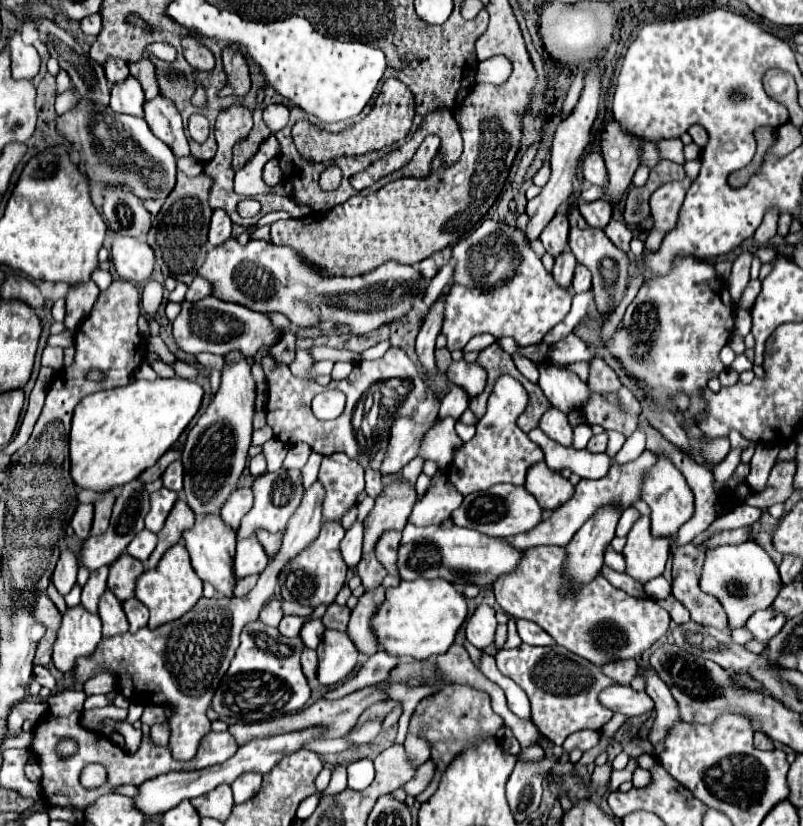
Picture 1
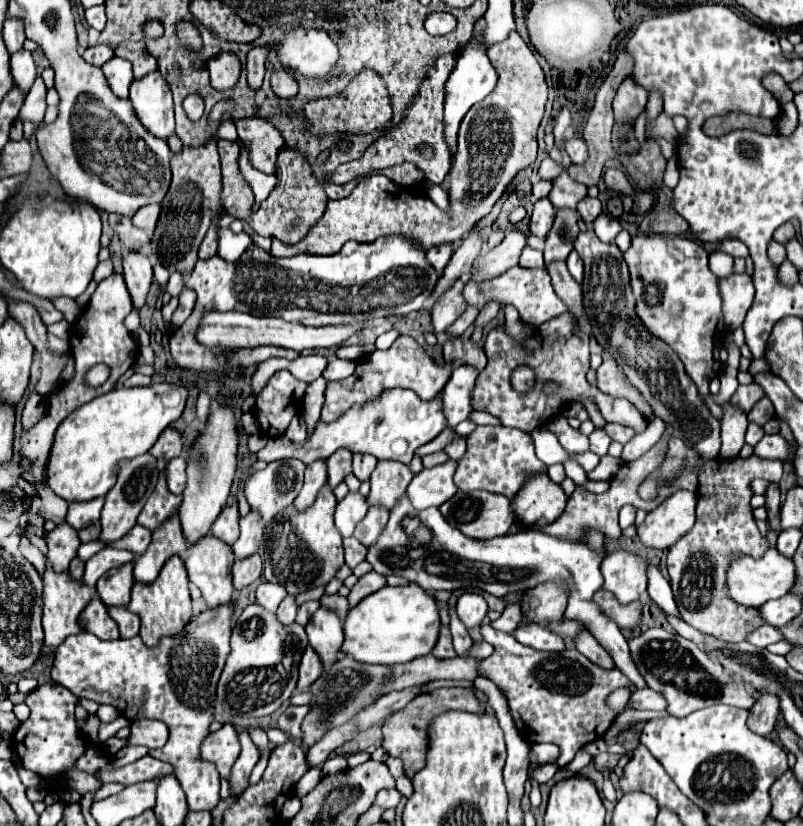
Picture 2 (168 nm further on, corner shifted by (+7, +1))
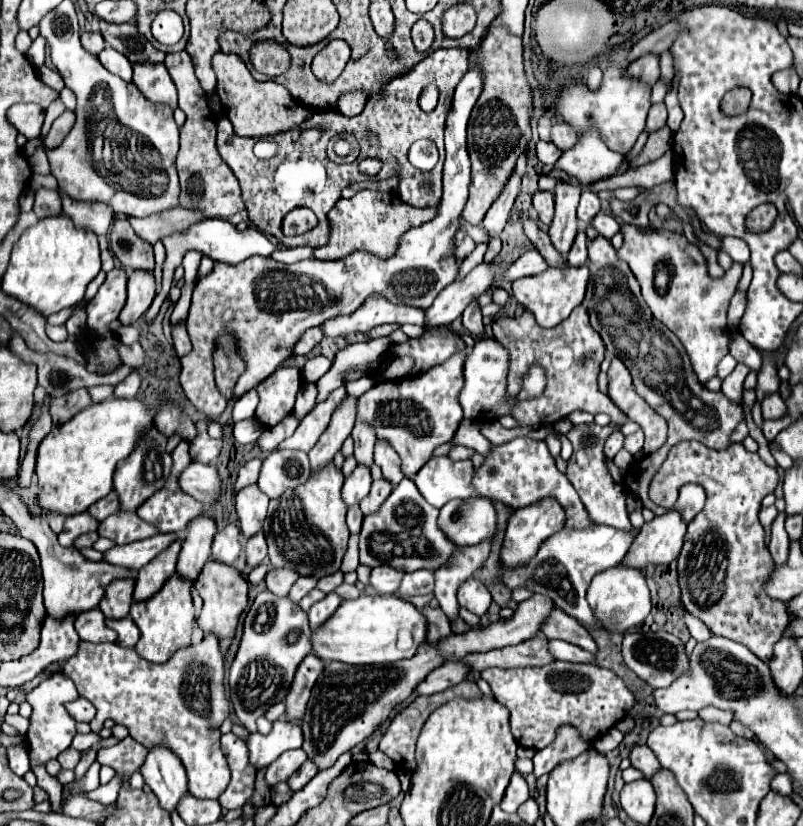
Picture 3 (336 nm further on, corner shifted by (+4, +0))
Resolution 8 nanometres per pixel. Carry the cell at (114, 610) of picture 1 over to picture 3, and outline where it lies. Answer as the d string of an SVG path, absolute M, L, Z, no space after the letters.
M98 607L78 615L78 619L76 619L76 631L78 631L82 641L90 641L90 643L116 641L116 631L106 627L104 615L102 615L102 611Z

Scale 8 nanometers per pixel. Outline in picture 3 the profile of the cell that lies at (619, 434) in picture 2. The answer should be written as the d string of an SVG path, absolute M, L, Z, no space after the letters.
M640 429L640 431L636 431L634 435L628 435L628 437L626 437L624 449L626 449L626 451L630 451L630 453L634 455L634 453L642 451L642 445L644 445L644 431Z

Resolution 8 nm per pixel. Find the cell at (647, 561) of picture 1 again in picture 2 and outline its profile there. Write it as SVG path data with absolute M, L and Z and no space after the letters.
M609 552L601 562L601 572L605 578L603 588L611 590L621 604L639 600L647 588L647 566L649 558L639 552Z

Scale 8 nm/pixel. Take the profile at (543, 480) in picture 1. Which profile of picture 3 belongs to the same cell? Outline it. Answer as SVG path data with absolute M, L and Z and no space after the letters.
M542 499L528 507L516 509L508 521L508 529L500 551L502 567L514 567L514 563L526 563L526 559L530 559L530 555L538 551L538 547L542 545L542 539L548 539L550 535L554 535L554 531L560 531L564 527L564 521L566 521L566 515L560 503L554 499Z

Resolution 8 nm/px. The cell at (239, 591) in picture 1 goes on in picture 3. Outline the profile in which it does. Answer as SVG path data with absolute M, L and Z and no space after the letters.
M260 531L258 535L250 537L248 543L246 543L246 563L250 567L256 567L260 565L268 555L268 547L266 547L266 539L264 539L264 533Z

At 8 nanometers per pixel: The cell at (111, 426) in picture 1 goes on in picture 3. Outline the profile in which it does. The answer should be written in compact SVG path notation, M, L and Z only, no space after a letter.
M112 397L102 403L92 403L64 425L54 425L38 445L34 469L38 477L38 505L44 511L60 515L84 513L110 493L116 463L132 453L138 437L150 423L154 423L154 415L144 409L144 403L138 399Z

